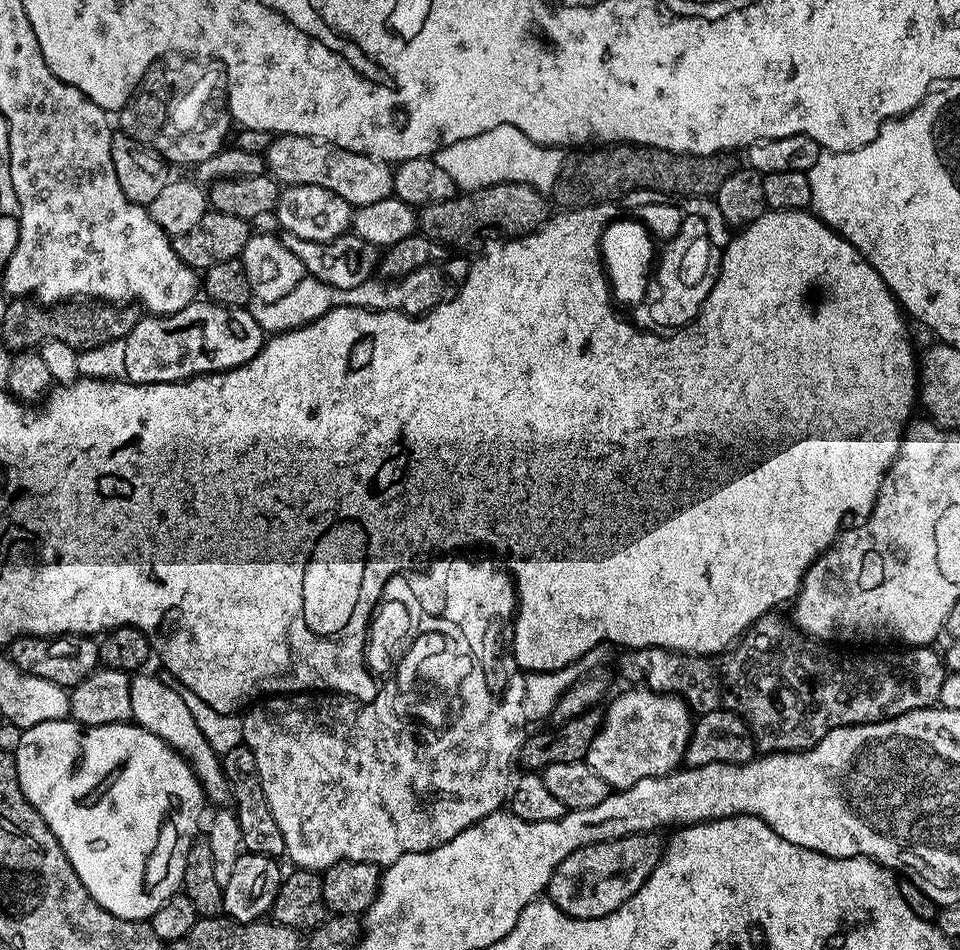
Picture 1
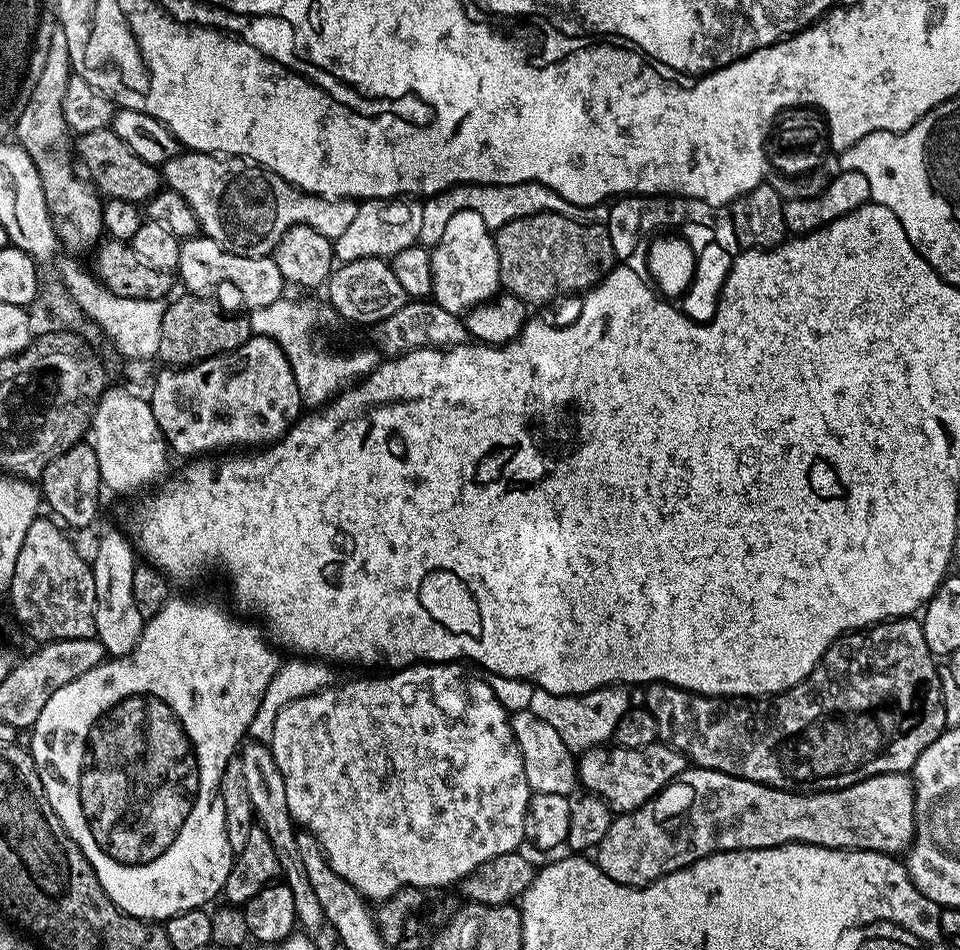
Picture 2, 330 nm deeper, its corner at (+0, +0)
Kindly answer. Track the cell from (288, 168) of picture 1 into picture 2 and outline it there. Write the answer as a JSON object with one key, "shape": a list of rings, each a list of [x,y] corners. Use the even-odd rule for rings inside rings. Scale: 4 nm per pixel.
{"shape":[[[181,150],[162,165],[162,180],[171,191],[182,194],[194,210],[203,235],[246,258],[272,256],[282,234],[295,224],[310,226],[335,242],[360,209],[355,200],[331,200],[302,192],[270,169],[239,156]]]}

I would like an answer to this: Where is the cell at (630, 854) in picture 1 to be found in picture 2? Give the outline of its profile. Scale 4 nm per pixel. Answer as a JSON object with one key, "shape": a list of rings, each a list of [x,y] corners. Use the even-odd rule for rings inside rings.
{"shape":[[[695,766],[689,767],[686,771],[679,776],[678,779],[672,780],[666,787],[659,792],[657,796],[652,797],[652,799],[648,800],[639,808],[638,810],[634,810],[633,812],[625,812],[623,814],[617,815],[615,819],[612,821],[612,825],[610,826],[610,830],[606,830],[606,838],[602,838],[602,842],[600,843],[600,847],[595,849],[594,852],[594,860],[595,863],[599,864],[601,870],[606,873],[610,878],[614,878],[614,882],[618,882],[619,884],[625,884],[626,886],[630,886],[631,888],[642,888],[646,884],[652,884],[656,880],[661,880],[666,874],[670,874],[671,872],[677,872],[678,870],[682,870],[686,866],[690,866],[694,862],[698,862],[702,858],[706,858],[707,856],[712,855],[714,852],[739,852],[741,848],[777,848],[778,846],[782,846],[783,844],[813,844],[814,846],[822,846],[823,848],[846,848],[849,850],[855,850],[858,852],[886,852],[889,854],[900,854],[905,850],[911,848],[912,846],[912,836],[916,832],[916,789],[912,787],[911,779],[905,773],[902,772],[891,772],[890,774],[878,774],[877,776],[871,776],[870,778],[866,778],[862,782],[854,782],[850,786],[846,786],[845,788],[835,788],[834,790],[830,790],[829,792],[787,792],[786,790],[782,790],[781,788],[771,788],[770,786],[766,786],[765,784],[759,784],[758,782],[754,782],[753,780],[743,780],[742,778],[738,778],[737,776],[731,776],[730,774],[726,774],[725,772],[715,772],[714,770],[710,770],[709,768],[697,768]]]}

